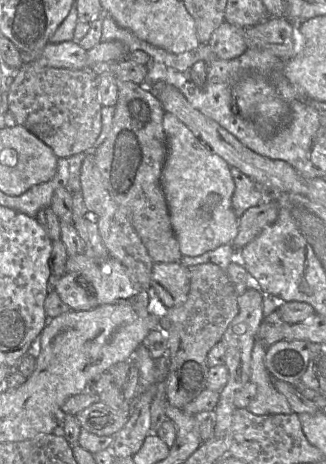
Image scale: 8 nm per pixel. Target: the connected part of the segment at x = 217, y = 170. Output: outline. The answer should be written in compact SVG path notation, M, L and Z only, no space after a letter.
M165 112L162 125L167 152L160 183L181 255L199 256L223 244L231 244L238 233L238 217L231 201L235 184L230 166L175 115Z

